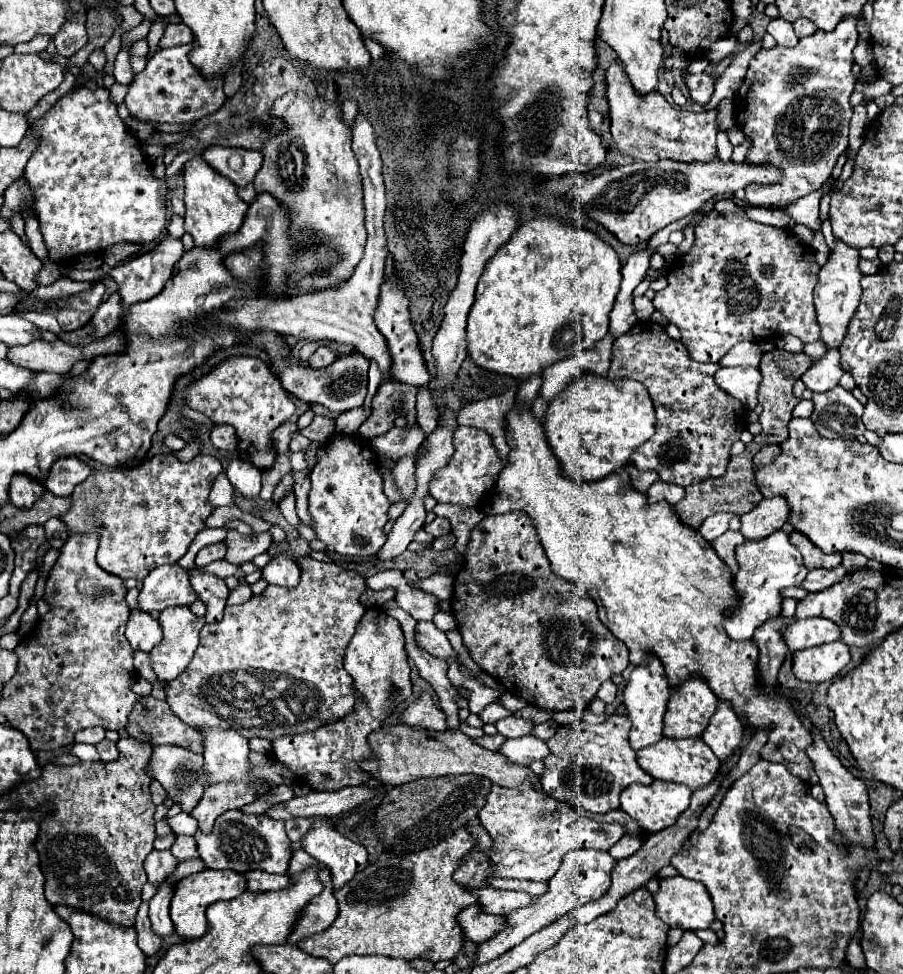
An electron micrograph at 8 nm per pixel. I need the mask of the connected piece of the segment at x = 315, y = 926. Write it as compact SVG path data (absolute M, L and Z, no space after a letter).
M323 869L319 873L319 879L323 883L323 891L301 913L293 933L289 935L289 943L291 945L297 945L301 939L307 939L307 937L313 937L317 933L323 933L335 921L335 917L339 913L337 901L333 897L333 889L331 889L329 871Z

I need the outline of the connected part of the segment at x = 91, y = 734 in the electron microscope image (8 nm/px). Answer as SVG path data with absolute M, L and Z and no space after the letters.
M103 727L83 729L83 731L77 731L77 735L75 735L75 743L87 743L87 745L97 745L103 739L105 739L105 729Z

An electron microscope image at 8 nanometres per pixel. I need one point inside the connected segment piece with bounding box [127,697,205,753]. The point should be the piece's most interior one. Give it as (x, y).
(151, 721)

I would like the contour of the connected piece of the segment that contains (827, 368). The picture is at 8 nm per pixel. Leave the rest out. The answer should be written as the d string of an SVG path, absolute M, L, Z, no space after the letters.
M827 349L827 353L815 361L801 377L801 381L805 383L807 389L811 391L829 391L833 389L839 379L843 375L843 369L841 369L841 357L839 357L839 349Z

